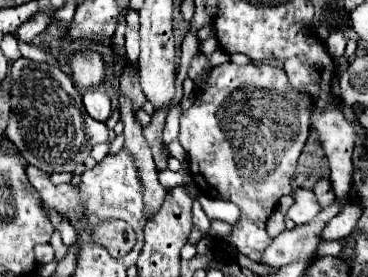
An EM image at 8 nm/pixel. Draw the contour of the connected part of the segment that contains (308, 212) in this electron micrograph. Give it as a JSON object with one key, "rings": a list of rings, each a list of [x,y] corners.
{"rings":[[[296,188],[294,190],[294,204],[288,210],[288,216],[294,220],[295,225],[306,224],[320,212],[316,196],[312,190]]]}

